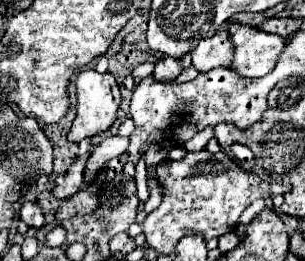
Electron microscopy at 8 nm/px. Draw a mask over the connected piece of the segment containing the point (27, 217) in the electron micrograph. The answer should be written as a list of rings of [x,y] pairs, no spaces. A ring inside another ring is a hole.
[[[27,201],[21,205],[21,211],[19,211],[19,217],[29,225],[29,227],[35,227],[39,229],[43,223],[45,223],[45,213],[43,209],[39,207],[37,201]]]

